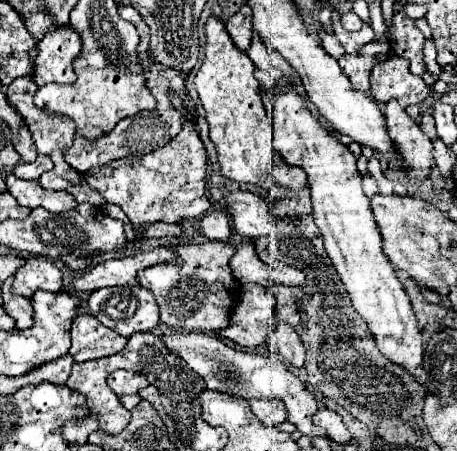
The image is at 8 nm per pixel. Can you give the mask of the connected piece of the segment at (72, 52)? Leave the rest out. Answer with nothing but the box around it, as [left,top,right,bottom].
[34,27,80,87]

